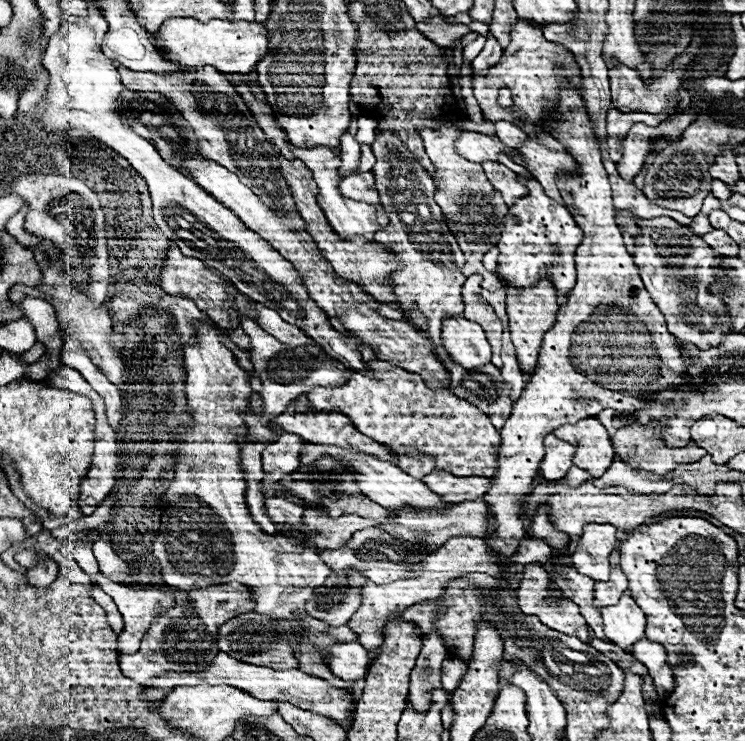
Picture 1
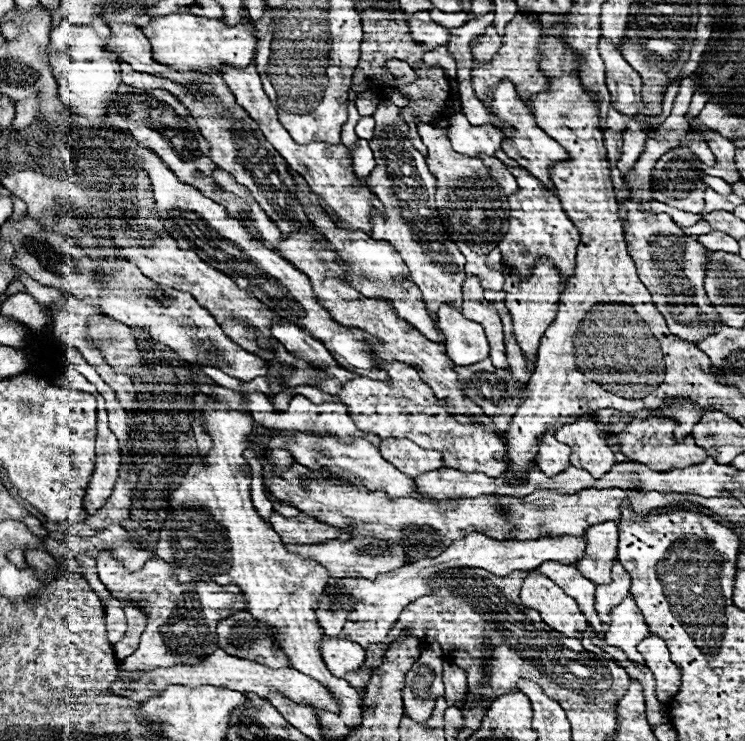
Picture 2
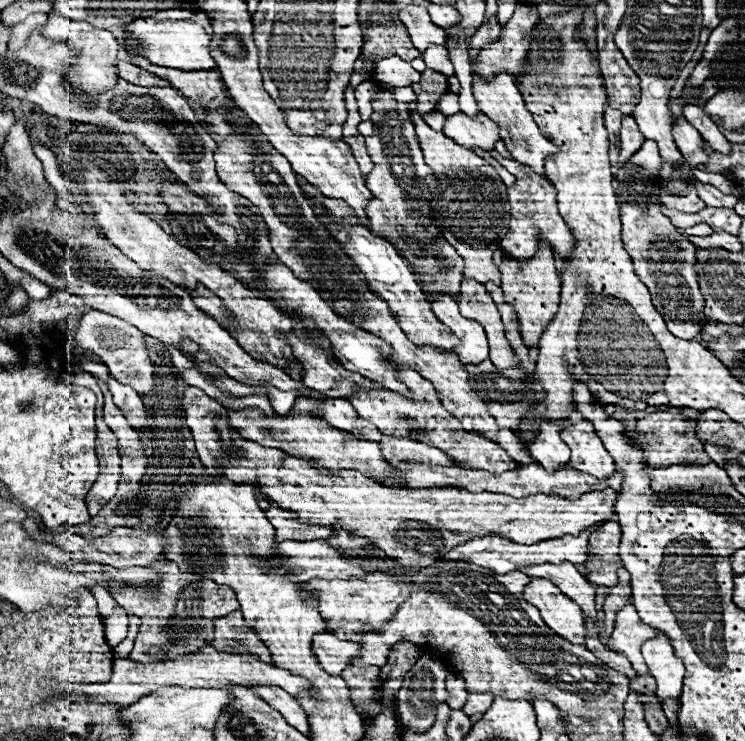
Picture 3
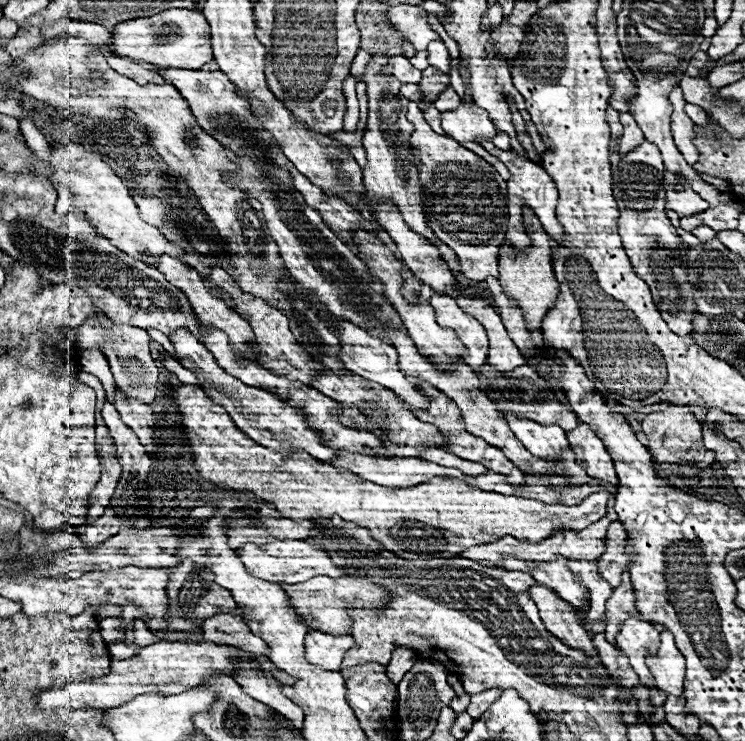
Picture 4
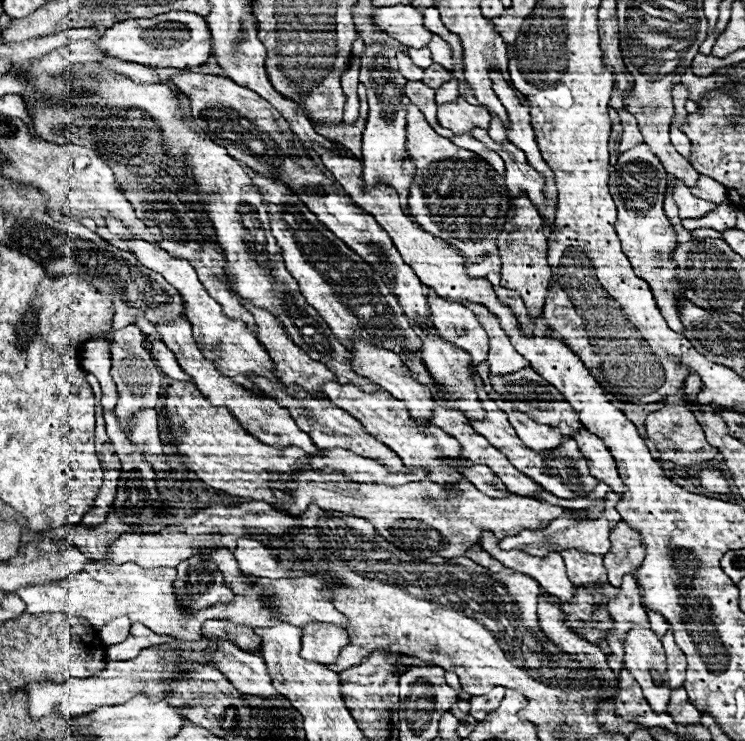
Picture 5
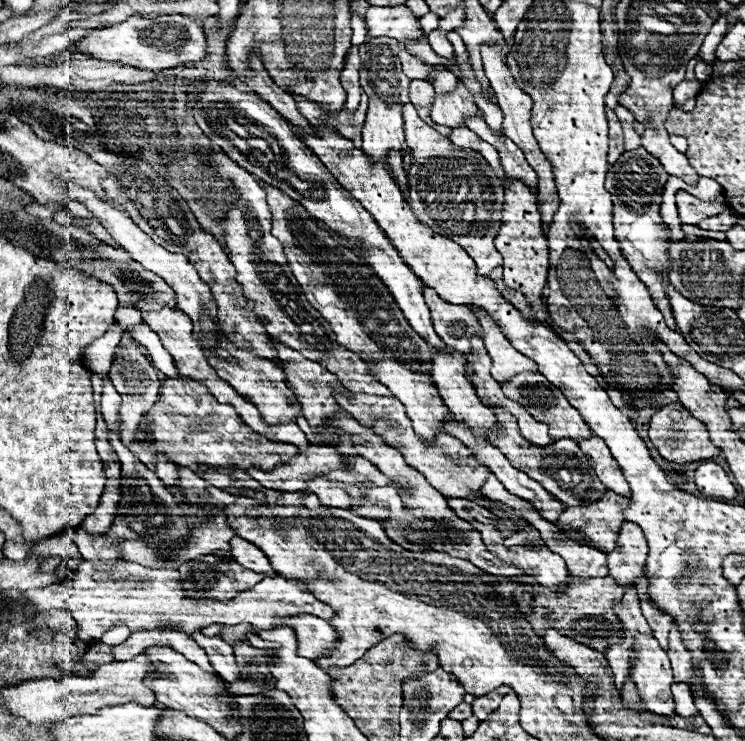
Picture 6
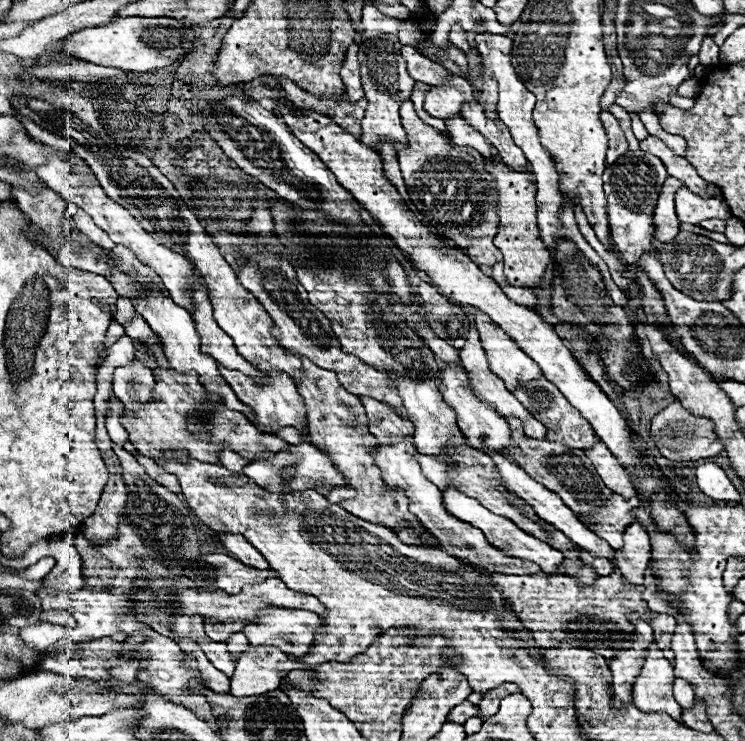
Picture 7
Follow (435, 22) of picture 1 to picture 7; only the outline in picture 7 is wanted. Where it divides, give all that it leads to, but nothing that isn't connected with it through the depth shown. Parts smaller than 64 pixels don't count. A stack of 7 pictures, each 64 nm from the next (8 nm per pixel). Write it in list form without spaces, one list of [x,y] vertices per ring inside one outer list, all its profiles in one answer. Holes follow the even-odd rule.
[[[370,2],[362,8],[362,30],[364,30],[364,38],[376,38],[380,34],[394,34],[394,36],[398,36],[398,28],[404,22],[408,22],[408,20],[384,16]]]

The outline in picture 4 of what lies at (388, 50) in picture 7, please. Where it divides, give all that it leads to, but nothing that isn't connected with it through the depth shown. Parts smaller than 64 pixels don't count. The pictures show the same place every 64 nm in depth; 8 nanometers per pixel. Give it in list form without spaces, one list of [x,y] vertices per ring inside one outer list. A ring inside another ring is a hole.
[[[374,54],[370,64],[366,66],[364,72],[364,82],[368,84],[368,104],[370,104],[370,116],[366,122],[366,132],[364,132],[364,148],[368,154],[368,166],[364,168],[364,186],[366,186],[366,196],[370,198],[368,205],[377,205],[378,200],[390,200],[394,206],[400,210],[404,222],[414,230],[416,234],[428,238],[430,242],[436,242],[436,234],[428,228],[426,224],[426,212],[424,212],[424,186],[420,186],[418,172],[410,172],[410,166],[418,170],[418,156],[412,154],[410,146],[410,136],[414,126],[406,120],[406,108],[408,100],[398,94],[400,82],[398,80],[388,80],[390,70],[386,68],[390,56],[384,54]]]

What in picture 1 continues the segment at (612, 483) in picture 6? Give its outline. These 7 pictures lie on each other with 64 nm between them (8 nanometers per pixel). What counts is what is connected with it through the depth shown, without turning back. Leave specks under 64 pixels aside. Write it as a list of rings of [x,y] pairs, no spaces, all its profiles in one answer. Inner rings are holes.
[[[584,418],[576,424],[562,424],[554,430],[554,434],[576,446],[574,464],[586,468],[592,476],[602,476],[614,462],[608,432],[596,418]]]

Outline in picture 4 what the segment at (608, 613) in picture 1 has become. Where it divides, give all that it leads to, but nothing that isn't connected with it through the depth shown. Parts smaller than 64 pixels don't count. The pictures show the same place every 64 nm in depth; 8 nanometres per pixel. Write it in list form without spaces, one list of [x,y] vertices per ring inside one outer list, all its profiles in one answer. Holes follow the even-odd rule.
[[[634,616],[626,618],[620,626],[620,632],[616,634],[616,646],[628,656],[632,668],[636,670],[636,674],[640,676],[640,680],[650,686],[650,698],[652,698],[652,704],[654,706],[662,706],[666,696],[662,696],[662,692],[658,692],[652,684],[652,676],[650,676],[650,670],[644,662],[646,654],[650,652],[656,652],[658,650],[658,636],[660,632],[652,626],[652,624],[646,624]]]

